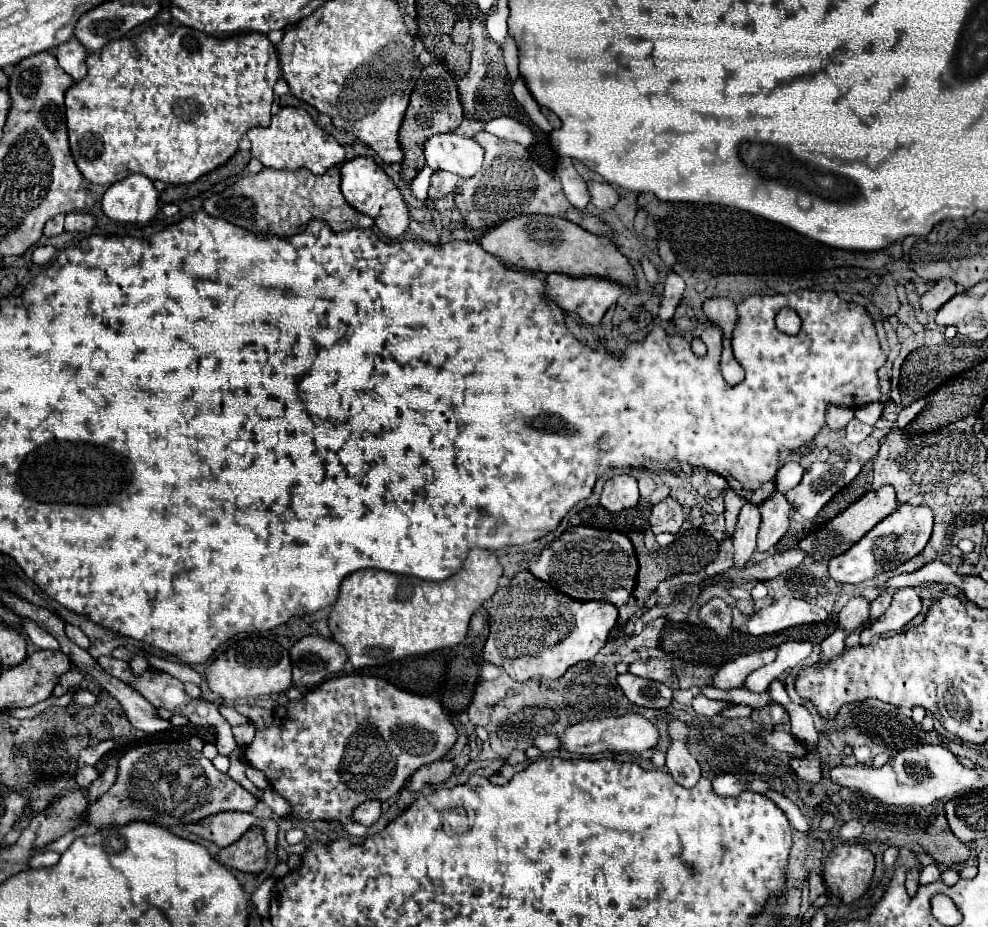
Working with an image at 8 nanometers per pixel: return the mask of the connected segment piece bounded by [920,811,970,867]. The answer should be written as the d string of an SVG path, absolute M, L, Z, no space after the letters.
M940 811L926 833L920 839L920 845L940 863L940 865L956 865L964 863L970 857L970 849L966 843L962 843L948 827L948 821L944 817L944 811Z

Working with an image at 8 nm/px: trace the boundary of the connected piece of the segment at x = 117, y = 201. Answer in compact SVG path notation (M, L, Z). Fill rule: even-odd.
M136 173L112 185L102 197L102 211L122 223L146 223L158 213L158 191L154 183Z

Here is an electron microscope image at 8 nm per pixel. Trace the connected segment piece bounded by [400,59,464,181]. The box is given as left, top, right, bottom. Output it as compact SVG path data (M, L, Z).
M434 61L428 67L422 69L418 83L412 91L410 97L410 105L408 111L404 115L404 125L400 127L400 145L404 151L404 161L402 161L402 179L404 181L412 181L418 171L426 165L424 159L424 141L438 135L438 133L452 133L460 127L464 119L462 113L462 105L458 99L458 91L456 91L456 81L452 77L452 73L448 71L448 67L442 61Z

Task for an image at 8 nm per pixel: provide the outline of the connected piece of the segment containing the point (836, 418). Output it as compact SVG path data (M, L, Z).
M832 405L826 413L826 427L832 431L844 429L848 425L848 421L854 417L854 411L850 411L848 407L836 407Z

